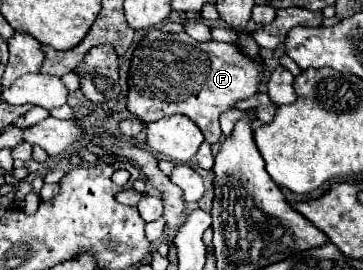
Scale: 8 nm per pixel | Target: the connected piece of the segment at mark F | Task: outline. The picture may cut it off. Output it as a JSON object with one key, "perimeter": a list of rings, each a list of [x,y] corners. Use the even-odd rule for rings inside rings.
{"perimeter":[[[151,28],[137,44],[129,64],[127,110],[145,124],[175,112],[185,114],[203,130],[205,142],[217,144],[221,140],[221,112],[231,110],[237,100],[259,92],[263,74],[263,64],[247,58],[235,44],[197,42],[185,32],[165,34]]]}

